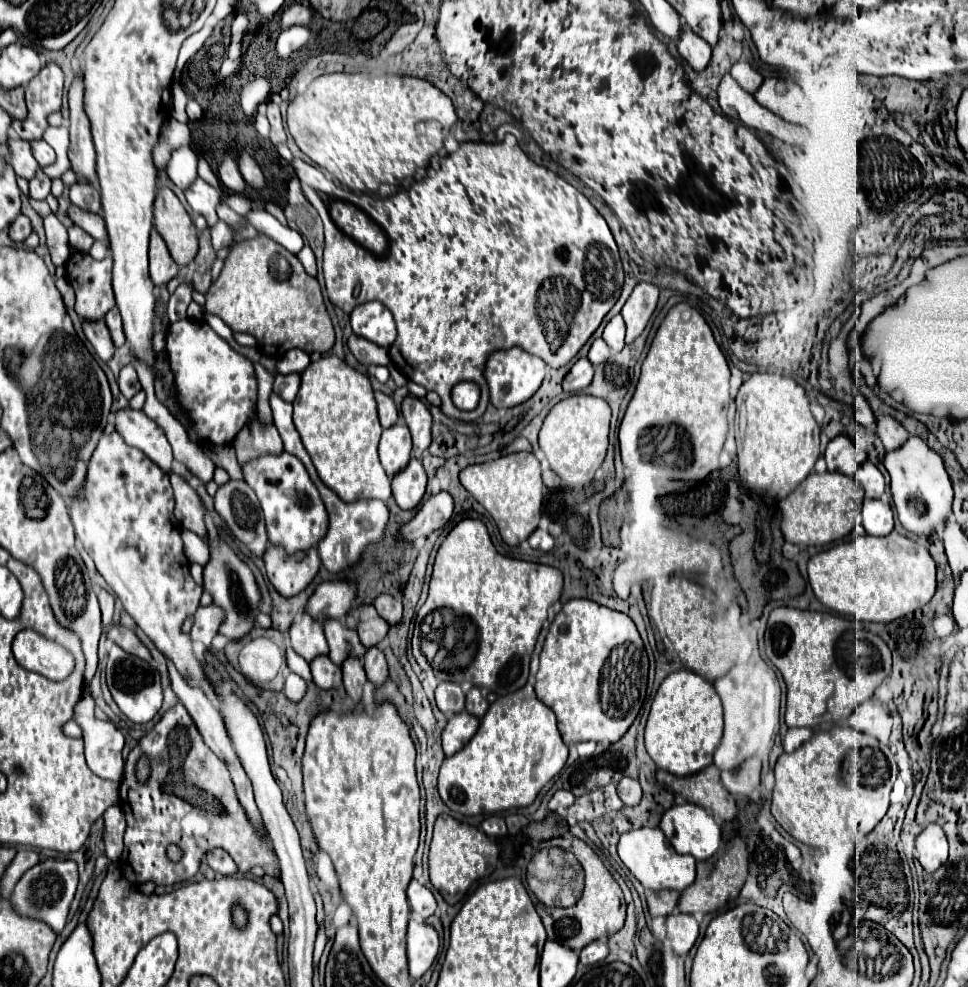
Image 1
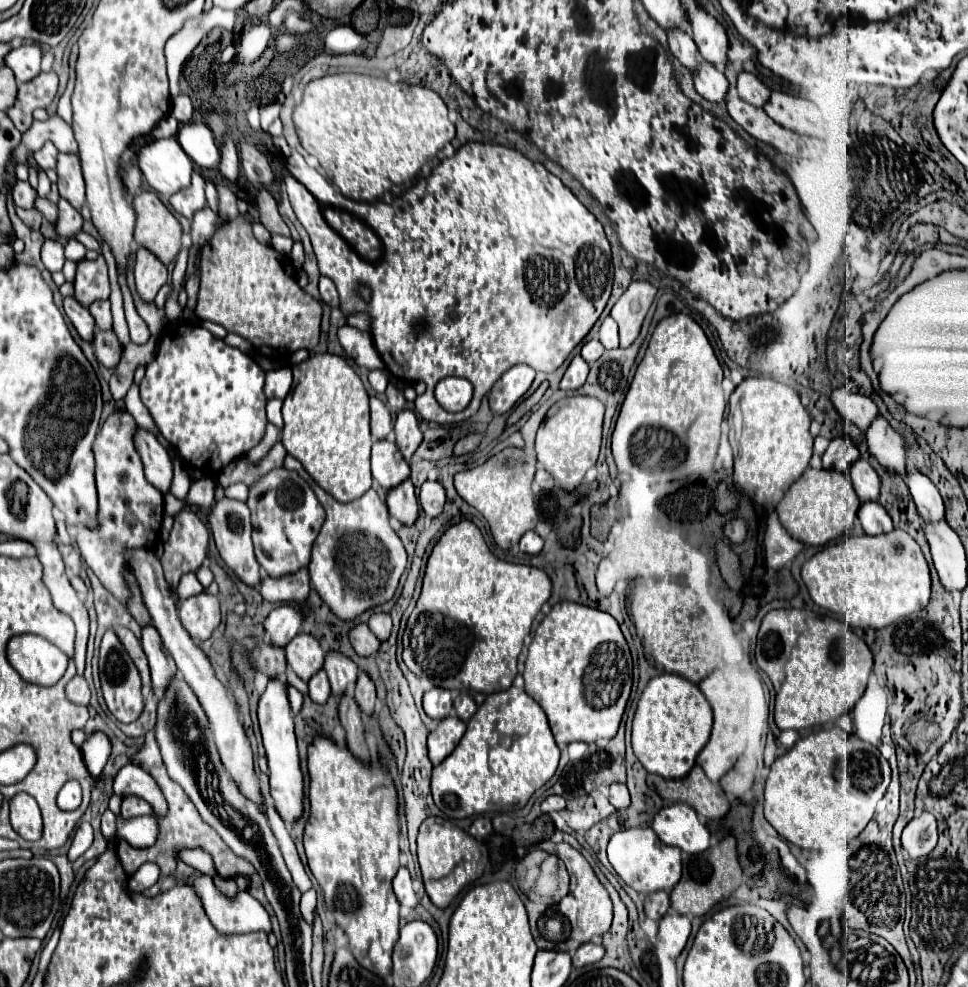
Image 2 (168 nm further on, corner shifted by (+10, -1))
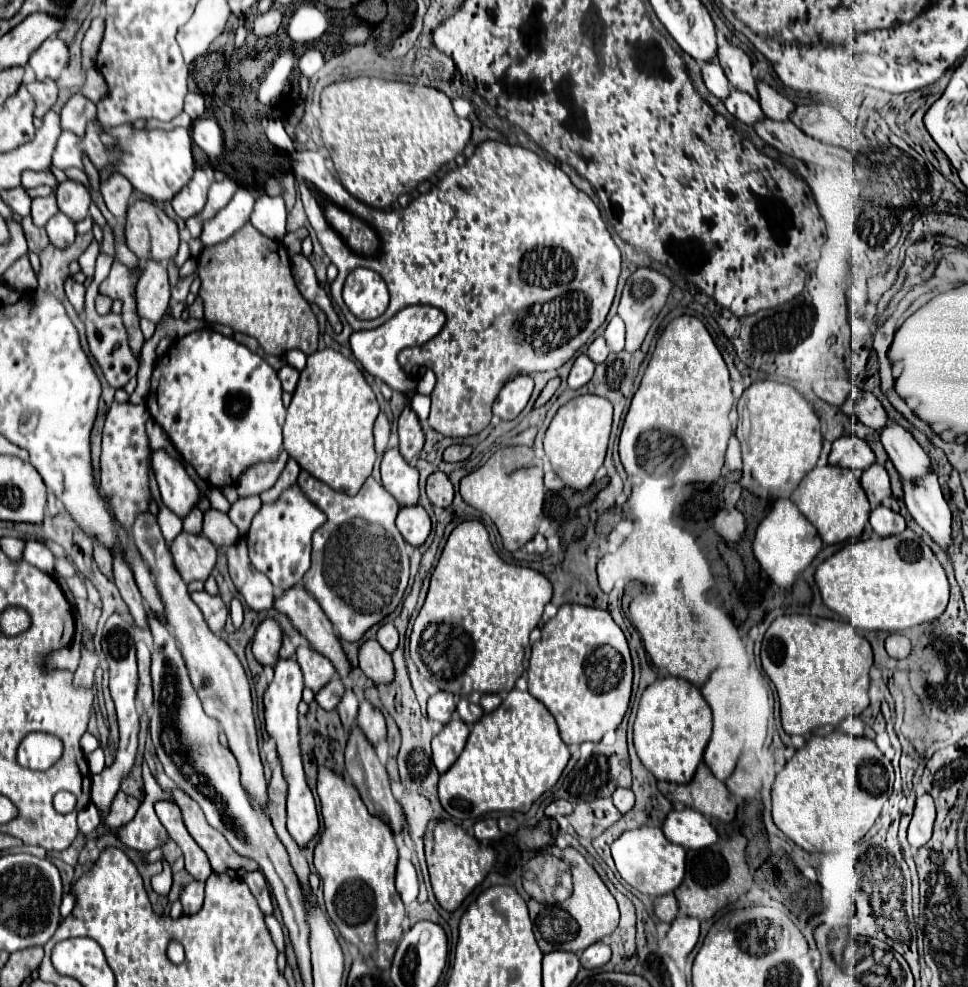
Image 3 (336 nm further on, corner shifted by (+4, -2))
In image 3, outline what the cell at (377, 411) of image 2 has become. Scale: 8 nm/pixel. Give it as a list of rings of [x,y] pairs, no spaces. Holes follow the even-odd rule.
[[[379,413],[375,427],[373,427],[373,435],[375,435],[375,451],[381,455],[387,449],[387,441],[389,441],[389,433],[391,433],[391,425],[385,417],[385,413]]]

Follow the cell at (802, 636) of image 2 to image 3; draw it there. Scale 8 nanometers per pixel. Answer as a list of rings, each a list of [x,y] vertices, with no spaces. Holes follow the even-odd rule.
[[[809,615],[777,617],[765,633],[761,665],[781,701],[781,721],[789,735],[805,735],[821,725],[839,725],[847,715],[861,715],[869,705],[869,669],[873,651],[847,621]]]

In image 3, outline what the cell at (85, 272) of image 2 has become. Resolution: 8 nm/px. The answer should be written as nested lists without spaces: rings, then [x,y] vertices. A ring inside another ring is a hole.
[[[115,259],[109,277],[99,287],[101,295],[107,295],[111,299],[121,299],[123,302],[121,315],[128,332],[129,349],[133,351],[137,361],[141,361],[141,347],[145,343],[145,337],[139,329],[139,315],[135,309],[135,285],[139,281],[139,275],[141,275],[141,265],[135,271],[131,271],[127,265]]]

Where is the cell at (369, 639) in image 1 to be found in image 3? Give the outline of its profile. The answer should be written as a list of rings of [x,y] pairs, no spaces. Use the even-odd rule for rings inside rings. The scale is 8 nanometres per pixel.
[[[369,639],[361,645],[359,667],[375,685],[391,683],[393,675],[395,675],[391,655],[387,651],[383,651],[383,647],[379,647],[379,643],[375,639]]]

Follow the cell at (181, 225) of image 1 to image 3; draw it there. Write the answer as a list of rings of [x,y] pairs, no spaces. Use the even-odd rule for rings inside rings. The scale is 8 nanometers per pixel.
[[[133,201],[125,219],[125,243],[139,261],[167,261],[177,253],[179,231],[155,203]]]

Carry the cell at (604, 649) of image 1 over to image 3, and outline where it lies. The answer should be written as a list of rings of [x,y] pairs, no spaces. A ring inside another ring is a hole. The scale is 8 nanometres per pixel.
[[[561,605],[531,649],[527,679],[529,693],[551,711],[567,745],[599,741],[609,729],[619,727],[629,705],[633,665],[627,639],[607,611]]]

